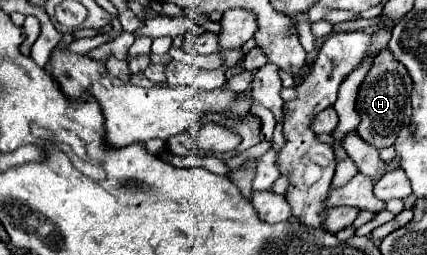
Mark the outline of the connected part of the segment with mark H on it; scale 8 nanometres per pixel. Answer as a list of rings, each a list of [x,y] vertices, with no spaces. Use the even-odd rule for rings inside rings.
[[[383,50],[373,60],[371,70],[367,72],[363,84],[359,86],[359,96],[355,104],[359,112],[359,128],[357,134],[373,144],[377,150],[385,146],[393,146],[399,132],[409,124],[411,120],[411,76],[407,74],[405,66],[393,58],[389,50]]]

